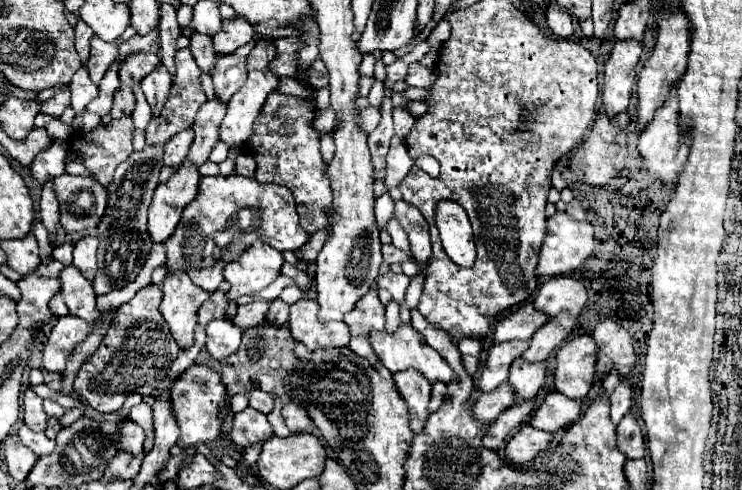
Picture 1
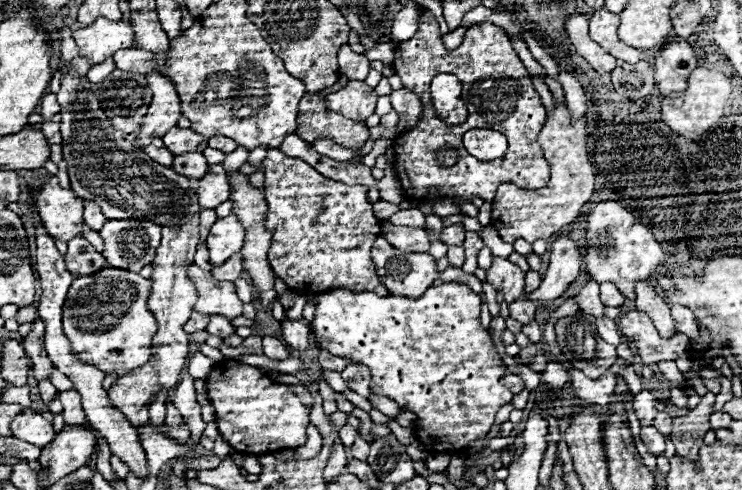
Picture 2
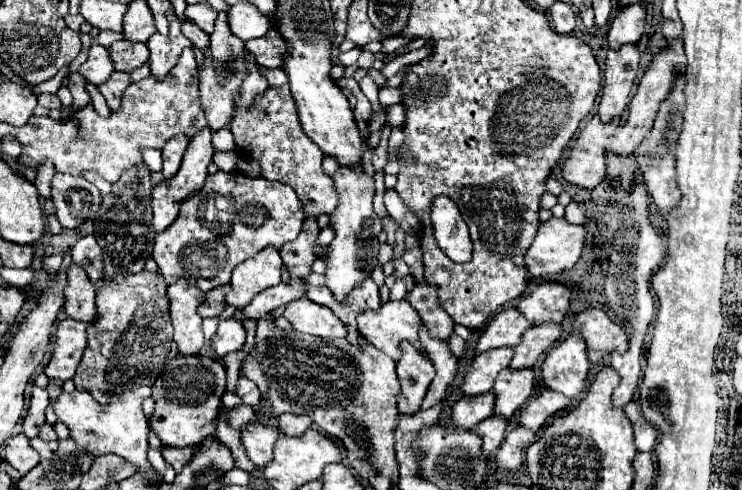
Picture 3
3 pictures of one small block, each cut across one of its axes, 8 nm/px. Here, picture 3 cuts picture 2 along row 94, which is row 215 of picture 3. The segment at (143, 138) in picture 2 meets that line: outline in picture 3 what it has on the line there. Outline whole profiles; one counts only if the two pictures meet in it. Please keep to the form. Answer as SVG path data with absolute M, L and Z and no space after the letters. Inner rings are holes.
M210 128L206 130L200 130L194 138L190 138L190 144L188 144L188 150L182 158L182 166L178 170L178 174L170 180L164 180L160 182L154 192L152 192L152 212L154 212L154 230L160 232L160 230L166 230L176 218L178 218L178 208L180 208L180 202L198 194L198 190L202 190L204 186L204 180L208 176L208 170L206 166L212 162L212 154L214 154L214 148L212 148L212 134L210 134Z

